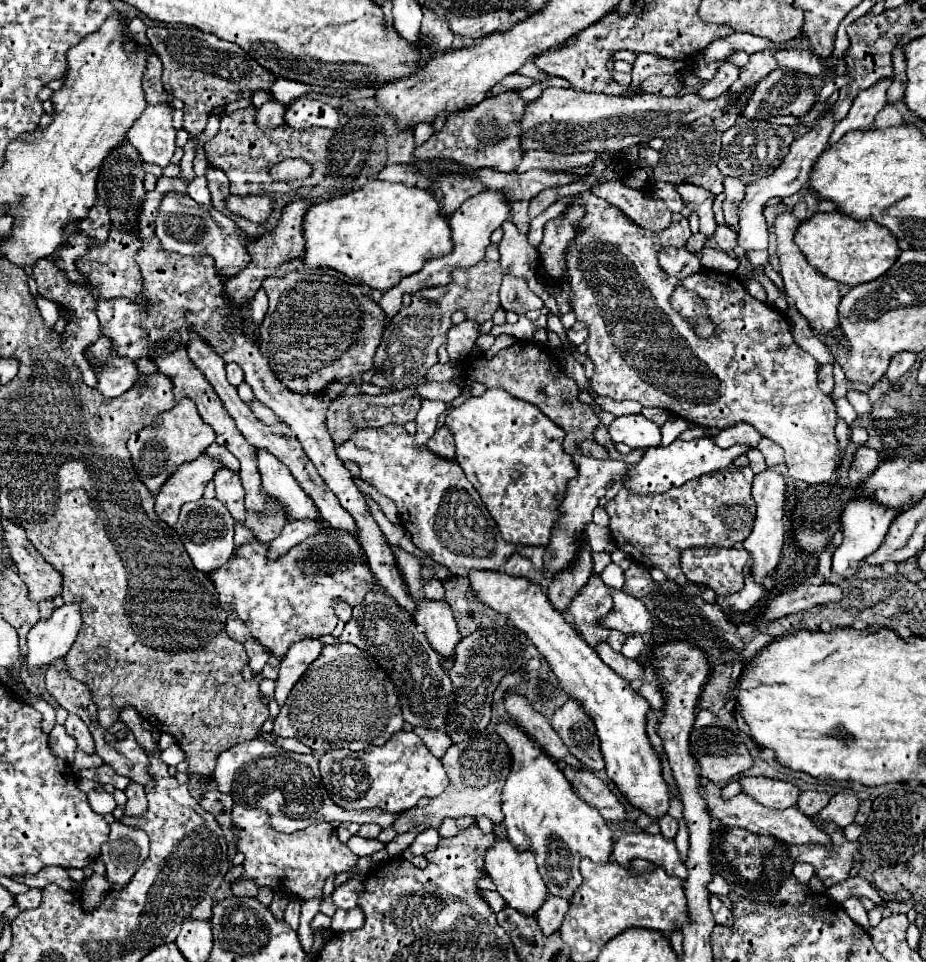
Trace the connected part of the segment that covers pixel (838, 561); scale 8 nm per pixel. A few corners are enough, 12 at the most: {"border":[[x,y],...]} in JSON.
{"border":[[849,501],[833,571],[843,579],[879,549],[897,509]]}

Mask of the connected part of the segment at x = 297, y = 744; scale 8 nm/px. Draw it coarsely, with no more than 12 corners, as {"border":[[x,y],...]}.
{"border":[[297,739],[273,741],[275,745],[293,751],[293,753],[312,754],[314,751],[305,747]]}

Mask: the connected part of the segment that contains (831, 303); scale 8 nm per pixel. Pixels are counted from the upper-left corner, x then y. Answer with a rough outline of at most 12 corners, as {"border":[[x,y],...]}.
{"border":[[793,213],[775,219],[785,293],[821,333],[839,337],[839,283],[793,243]]}

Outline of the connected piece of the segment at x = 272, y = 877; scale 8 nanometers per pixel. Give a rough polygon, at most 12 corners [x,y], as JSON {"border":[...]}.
{"border":[[235,805],[243,879],[322,897],[359,857],[329,823],[279,833]]}

